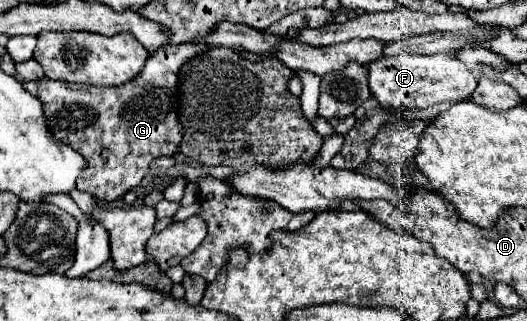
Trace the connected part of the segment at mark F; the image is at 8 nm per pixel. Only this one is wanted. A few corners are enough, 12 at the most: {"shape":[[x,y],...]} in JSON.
{"shape":[[397,54],[369,88],[397,110],[467,100],[475,72],[451,54]]}

